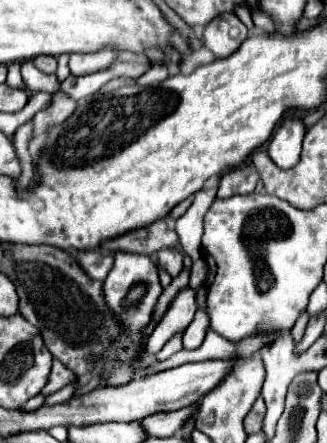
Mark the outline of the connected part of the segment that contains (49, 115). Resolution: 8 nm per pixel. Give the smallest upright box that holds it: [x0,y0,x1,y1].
[33,89,75,137]

